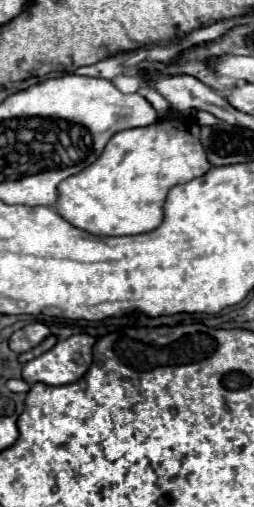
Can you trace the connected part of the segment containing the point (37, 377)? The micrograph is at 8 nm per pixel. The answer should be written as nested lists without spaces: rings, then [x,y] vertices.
[[[87,333],[71,335],[65,341],[59,341],[53,349],[35,357],[23,367],[23,379],[45,385],[67,385],[81,379],[91,365],[91,349],[95,337]]]

